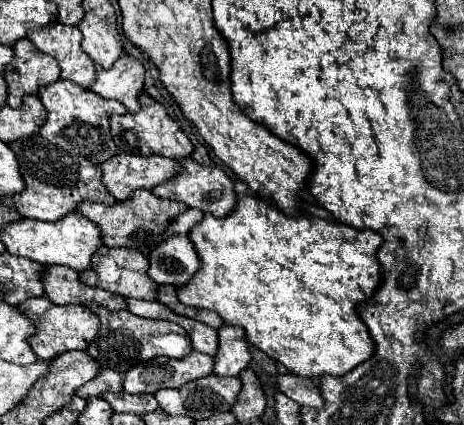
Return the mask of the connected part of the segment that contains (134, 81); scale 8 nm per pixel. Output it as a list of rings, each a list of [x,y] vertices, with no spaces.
[[[123,54],[113,64],[113,68],[97,70],[97,80],[91,86],[91,90],[103,98],[119,100],[129,112],[137,112],[143,80],[145,80],[145,66],[139,60],[131,58],[129,54]]]

